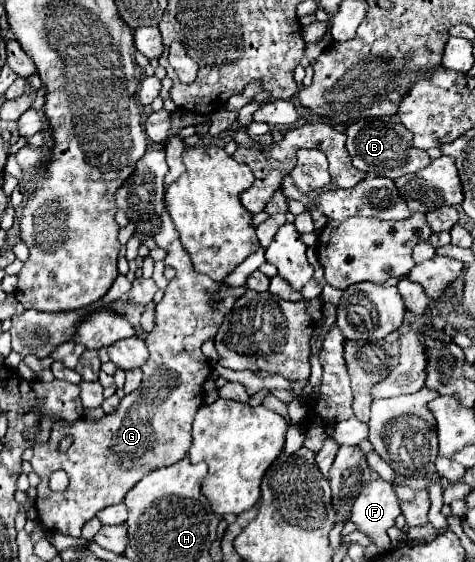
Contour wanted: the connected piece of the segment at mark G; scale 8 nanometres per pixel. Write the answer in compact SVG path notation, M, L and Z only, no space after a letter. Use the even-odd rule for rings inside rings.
M167 204L161 212L161 228L153 240L167 252L165 266L175 270L175 278L167 284L163 300L155 306L155 328L145 338L151 356L141 368L143 382L139 390L127 394L119 408L101 420L81 418L71 426L65 422L53 424L51 438L45 444L33 446L35 456L31 458L31 464L33 472L41 478L35 506L39 520L47 530L79 536L79 530L87 520L99 510L119 504L147 472L175 464L189 452L191 424L203 404L203 384L211 374L211 366L203 356L201 346L205 340L215 338L223 316L247 288L233 288L193 270L189 254L181 246L179 232L167 212ZM213 296L221 298L215 308L211 308ZM65 436L71 436L73 444L67 452L59 452L59 442ZM55 470L65 470L71 480L65 492L53 492L49 488L49 476Z

